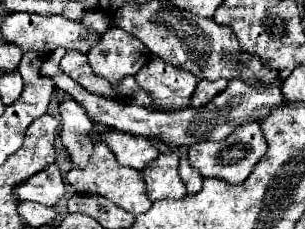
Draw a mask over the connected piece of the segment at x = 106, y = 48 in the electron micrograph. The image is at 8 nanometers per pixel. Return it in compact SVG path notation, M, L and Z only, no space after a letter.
M108 28L102 42L90 50L88 64L92 72L118 86L124 76L136 76L138 70L150 60L150 52L138 38L126 34L122 28Z

